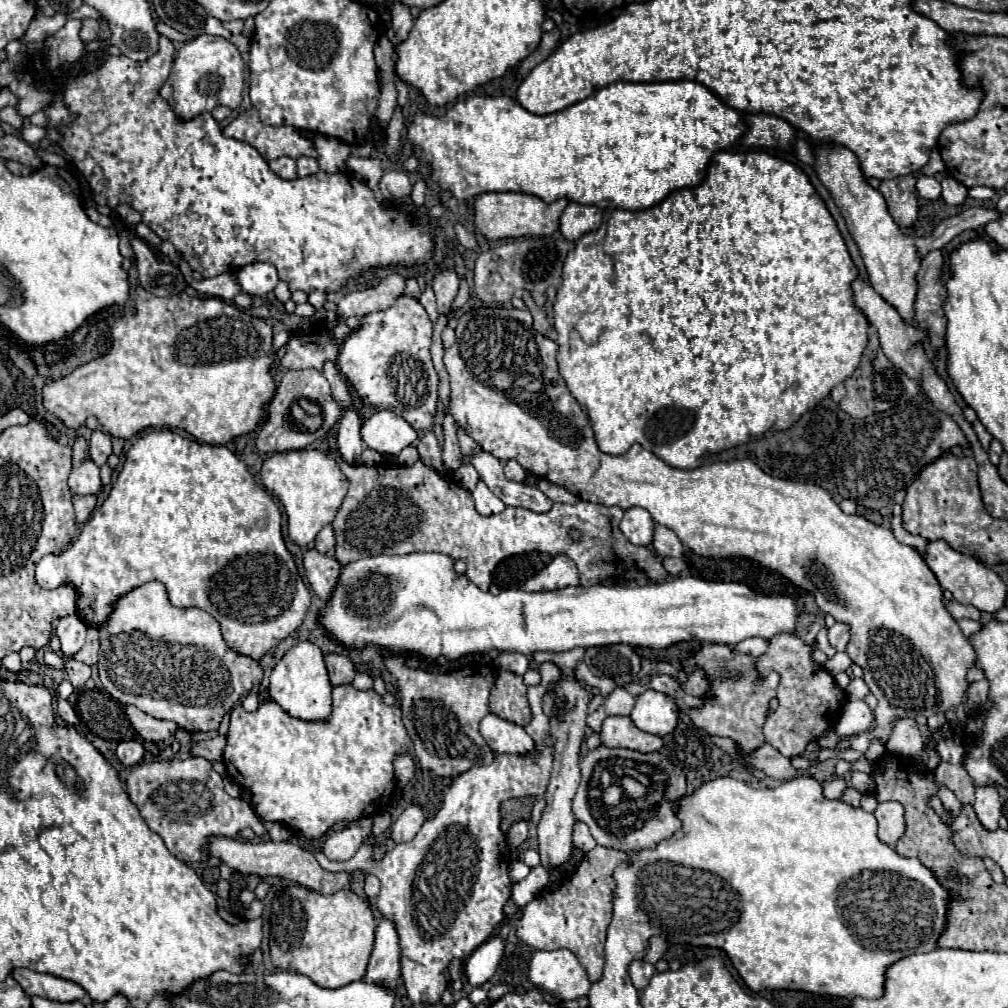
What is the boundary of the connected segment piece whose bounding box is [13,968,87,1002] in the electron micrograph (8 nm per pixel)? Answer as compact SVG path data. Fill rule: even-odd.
M15 968L13 978L23 986L29 996L45 996L57 1002L73 1002L81 1000L87 994L79 984L73 984L71 980L61 980L57 976L33 972L27 968Z

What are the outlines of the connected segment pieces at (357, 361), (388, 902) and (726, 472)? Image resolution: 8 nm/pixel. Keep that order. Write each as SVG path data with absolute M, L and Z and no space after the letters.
M399 296L391 308L365 314L361 326L343 340L337 356L339 370L363 402L373 402L379 410L391 408L415 430L429 430L433 426L433 408L437 406L439 384L429 352L431 332L433 322L419 300Z
M553 662L541 664L541 684L531 686L527 696L533 712L533 720L525 726L527 734L533 736L537 744L535 756L513 756L513 754L499 754L493 764L489 766L475 766L469 772L457 776L453 784L449 786L441 810L435 814L435 818L427 820L419 834L409 840L397 844L391 852L385 854L383 860L373 862L369 872L375 874L381 880L381 892L377 900L379 912L393 920L399 944L401 944L401 978L407 988L407 996L413 1002L439 1002L441 994L447 988L445 970L451 964L451 960L465 960L471 956L475 948L479 948L483 942L487 942L505 920L505 904L511 898L511 880L509 880L508 868L511 862L506 835L499 826L499 804L509 798L521 798L521 796L543 796L551 764L553 764L553 748L543 748L541 740L549 736L549 720L543 714L541 698L547 692L549 684L559 678L559 668L553 666Z
M483 306L483 308L477 308L477 310L471 310L471 312L465 312L461 318L459 318L459 324L455 328L455 334L457 334L457 340L451 348L445 350L445 368L451 376L451 414L455 418L455 422L459 426L465 426L467 434L487 452L491 452L495 458L499 458L501 462L507 462L507 460L517 460L525 470L553 482L553 484L559 484L563 488L567 488L569 492L573 492L577 498L581 500L587 500L587 502L593 502L593 504L603 504L603 506L621 506L621 508L633 508L633 506L641 506L645 510L651 512L653 520L657 524L663 524L671 530L677 532L677 536L681 538L681 542L693 550L695 554L699 556L705 556L705 558L749 558L749 560L755 560L759 562L761 566L769 568L769 570L775 570L779 574L783 574L785 578L789 578L793 584L801 586L803 590L811 592L817 600L817 606L821 608L821 612L825 614L831 614L837 622L845 622L851 626L851 640L847 644L847 654L849 658L859 664L863 668L863 678L869 686L869 690L877 696L877 706L875 706L875 724L869 732L865 734L857 734L849 740L851 748L853 750L859 750L859 752L865 752L867 746L877 740L881 744L887 742L889 738L889 732L893 728L893 722L899 720L899 718L917 718L917 716L935 716L935 714L945 714L947 710L951 708L957 708L961 702L965 702L965 692L969 688L969 680L967 680L967 672L975 666L975 650L969 642L969 638L961 632L957 620L947 612L945 604L943 604L943 588L941 584L937 582L935 574L931 572L931 568L925 564L925 560L921 558L921 554L907 546L907 544L901 544L897 542L897 538L893 536L891 528L885 528L885 526L877 526L873 522L869 522L867 518L863 516L849 516L845 514L837 502L831 498L831 494L827 490L823 490L821 486L817 484L805 484L805 482L791 482L791 480L785 480L785 478L773 478L769 474L765 474L753 460L745 458L745 460L731 460L731 462L715 462L715 464L709 464L709 466L699 466L695 470L679 470L679 468L673 468L669 464L665 464L661 458L657 458L653 452L645 450L641 444L635 444L631 446L631 450L627 454L621 454L621 456L611 456L611 454L603 454L593 438L593 430L591 430L591 424L585 416L585 412L581 410L581 406L577 404L577 400L569 394L567 390L567 384L565 380L561 378L559 370L557 370L557 350L559 346L551 340L551 338L545 338L541 336L535 328L533 328L533 318L531 318L531 312L529 310L517 310L517 308L489 308L489 306Z

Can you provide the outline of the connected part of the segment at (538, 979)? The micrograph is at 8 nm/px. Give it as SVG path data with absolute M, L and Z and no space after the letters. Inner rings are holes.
M567 948L535 950L527 960L527 978L557 1000L577 1000L591 988L585 968Z

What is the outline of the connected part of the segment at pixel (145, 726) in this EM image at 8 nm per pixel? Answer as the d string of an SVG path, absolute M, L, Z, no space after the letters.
M127 706L127 718L131 720L133 728L141 734L143 740L151 740L151 742L163 742L167 738L171 738L177 732L177 724L175 722L167 722L167 720L157 720L145 712L141 712L137 706Z

